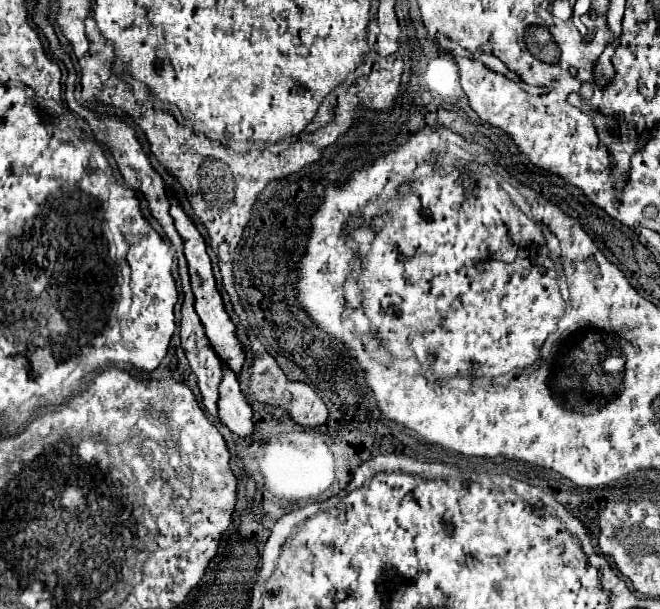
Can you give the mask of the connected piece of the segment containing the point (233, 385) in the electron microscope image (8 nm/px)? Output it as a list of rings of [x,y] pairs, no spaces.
[[[222,367],[222,369],[224,369],[224,379],[220,383],[218,417],[220,417],[222,425],[228,427],[232,433],[236,433],[242,439],[248,439],[254,435],[252,405],[244,397],[236,375],[228,367]]]

